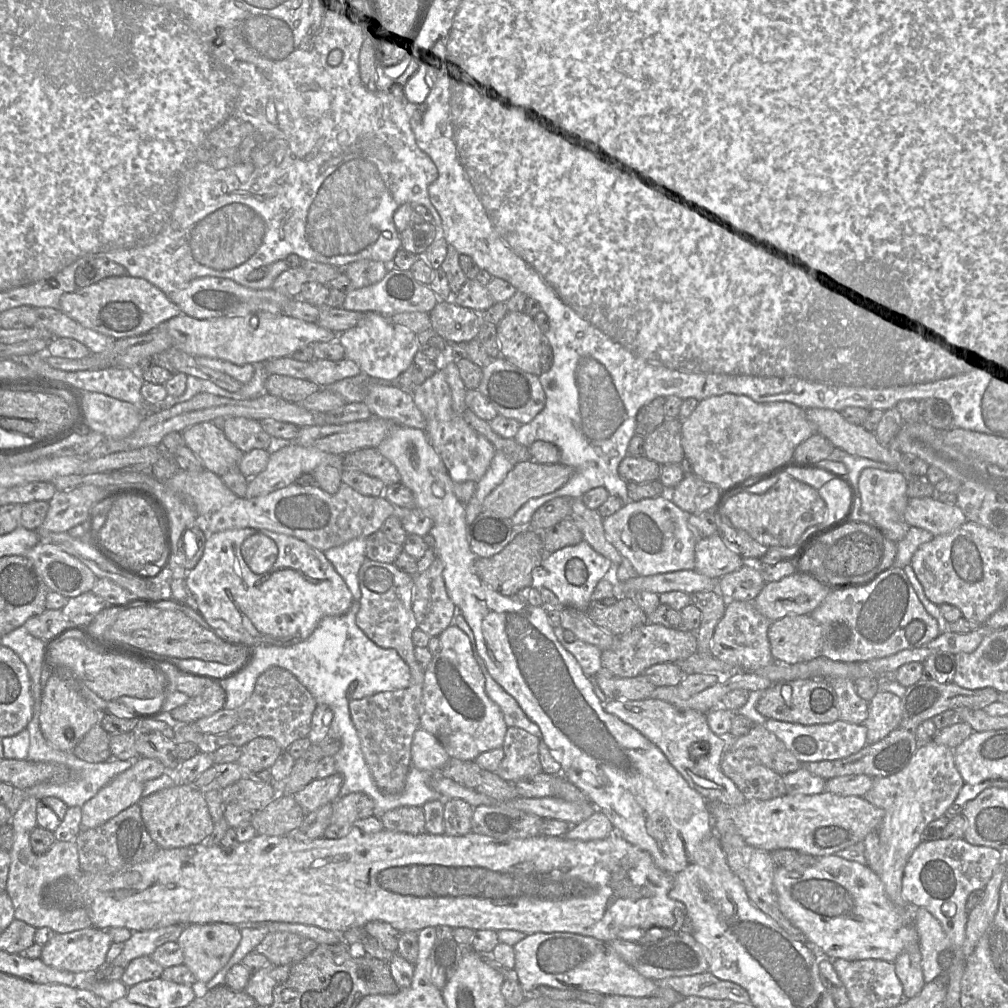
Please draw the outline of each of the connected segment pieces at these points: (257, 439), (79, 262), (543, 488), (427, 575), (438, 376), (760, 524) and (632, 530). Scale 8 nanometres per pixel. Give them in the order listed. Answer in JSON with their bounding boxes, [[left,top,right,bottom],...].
[[222,417,275,453],[72,255,127,288],[483,460,574,519],[412,557,455,637],[413,365,496,483],[722,472,826,547],[603,492,696,576]]

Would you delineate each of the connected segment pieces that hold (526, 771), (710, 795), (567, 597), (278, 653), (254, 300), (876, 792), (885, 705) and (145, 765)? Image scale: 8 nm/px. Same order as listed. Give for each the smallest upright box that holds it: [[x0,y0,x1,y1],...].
[[495,727,540,783],[603,698,746,807],[535,542,615,611],[219,538,441,818],[169,276,296,319],[863,741,965,908],[863,691,901,744],[81,757,166,830]]

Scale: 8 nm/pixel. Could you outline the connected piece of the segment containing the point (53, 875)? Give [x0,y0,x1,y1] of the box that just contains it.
[6,797,92,934]

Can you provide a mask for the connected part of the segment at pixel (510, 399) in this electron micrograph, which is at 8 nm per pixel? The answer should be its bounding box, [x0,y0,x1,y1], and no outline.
[477,357,545,424]

